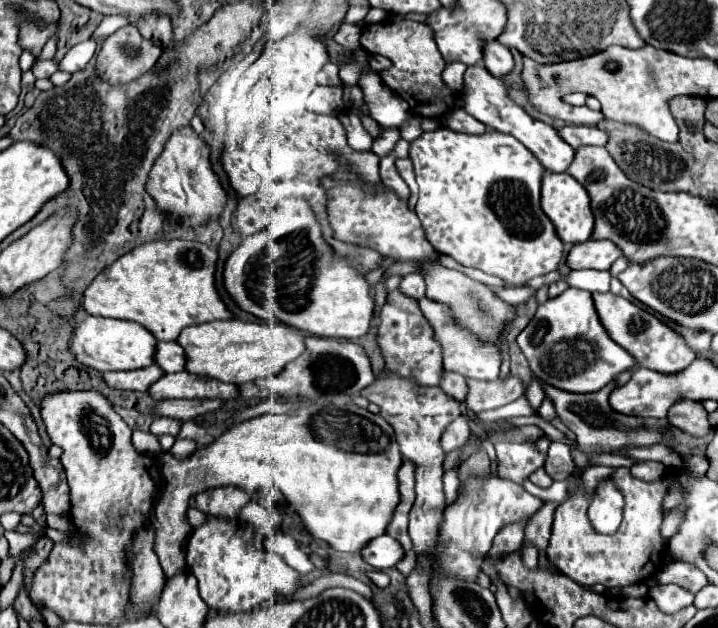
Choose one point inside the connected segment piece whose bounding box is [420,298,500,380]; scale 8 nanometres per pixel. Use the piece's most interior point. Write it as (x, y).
(465, 352)

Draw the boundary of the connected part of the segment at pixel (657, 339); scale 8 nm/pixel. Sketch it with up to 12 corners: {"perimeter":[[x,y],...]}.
{"perimeter":[[594,292],[610,338],[656,372],[680,372],[696,352],[646,308]]}

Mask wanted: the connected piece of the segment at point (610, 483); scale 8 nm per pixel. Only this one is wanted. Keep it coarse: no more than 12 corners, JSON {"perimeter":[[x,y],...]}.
{"perimeter":[[602,478],[588,506],[596,532],[614,534],[624,498],[614,480]]}

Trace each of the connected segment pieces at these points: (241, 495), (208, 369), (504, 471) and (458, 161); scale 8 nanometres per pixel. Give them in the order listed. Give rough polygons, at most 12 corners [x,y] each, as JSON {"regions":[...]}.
{"regions":[[[238,486],[194,494],[192,506],[206,516],[236,518],[250,502]],[[282,322],[184,328],[188,372],[232,384],[278,376],[306,350]],[[498,442],[498,476],[522,484],[544,466],[534,442]],[[516,138],[412,142],[436,252],[512,288],[558,268],[544,166]]]}

